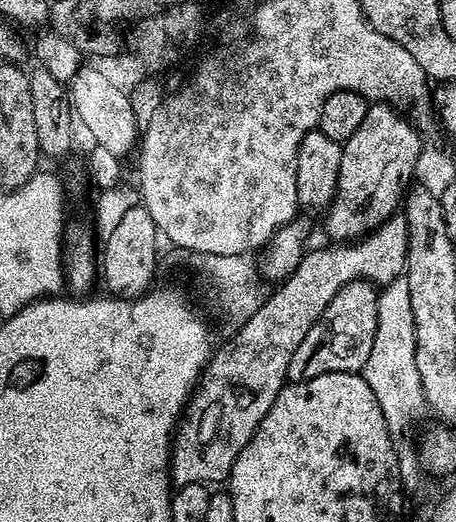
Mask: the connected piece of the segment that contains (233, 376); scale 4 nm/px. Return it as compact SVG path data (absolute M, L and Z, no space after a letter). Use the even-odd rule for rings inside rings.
M395 213L386 220L382 226L378 227L369 235L353 241L343 242L341 245L330 245L334 247L322 247L319 251L307 250L299 261L298 268L287 276L281 285L275 286L271 290L269 297L264 301L264 305L260 305L260 309L256 309L256 313L252 313L252 317L248 317L248 321L244 321L244 325L233 335L225 340L226 344L222 348L215 350L211 354L206 368L203 369L201 377L198 379L198 385L194 389L194 394L190 400L186 402L186 409L182 413L181 419L178 420L177 428L174 432L172 446L170 449L170 478L175 488L184 485L192 485L193 483L205 483L207 485L215 485L214 483L225 484L229 480L232 473L232 465L236 465L236 457L240 457L240 449L244 449L244 445L248 445L248 441L252 441L252 433L256 433L256 429L260 425L260 421L264 421L264 413L268 413L268 409L272 409L272 401L276 401L276 397L280 393L280 389L286 386L288 380L288 361L292 361L292 353L296 353L296 348L300 346L300 341L304 341L304 337L308 333L308 329L312 329L312 325L324 313L324 309L328 305L328 301L332 301L332 297L336 297L336 293L340 293L340 289L344 285L348 285L354 279L365 279L367 283L375 285L385 285L393 281L394 278L401 276L406 269L406 250L408 249L408 229L406 228L405 214Z

